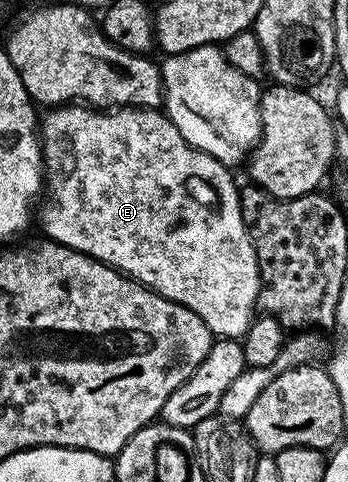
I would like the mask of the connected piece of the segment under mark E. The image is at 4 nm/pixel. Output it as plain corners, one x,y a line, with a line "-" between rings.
69,103
49,108
45,113
48,114
45,117
43,114
42,117
44,140
42,152
46,166
46,193
52,196
52,201
46,202
44,210
40,213
40,225
44,228
43,236
47,240
57,241
60,245
98,259
111,269
116,269
132,278
133,281
138,281
146,288
153,289
158,295
179,305
185,305
187,309
198,315
198,319
202,319
202,323
206,323
208,330
217,338
243,338
244,333
252,326
254,314
258,309
256,297
260,294
260,272
256,262
256,252
252,241
248,238
248,229
242,219
238,185
232,182
232,177
228,174
231,173
229,166
193,147
180,134
178,127
174,127
167,112
161,111
159,108
112,107
105,111
100,107
89,108
83,103

